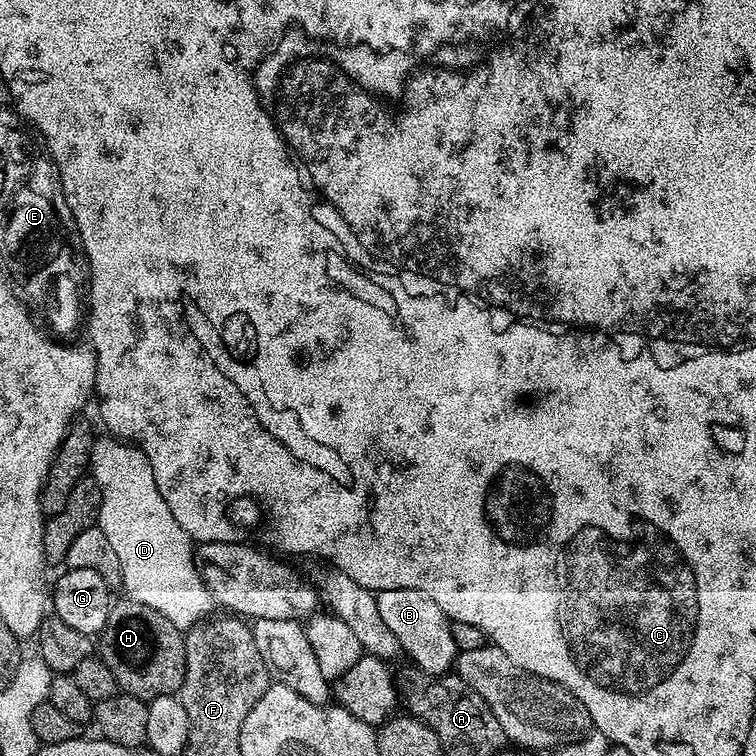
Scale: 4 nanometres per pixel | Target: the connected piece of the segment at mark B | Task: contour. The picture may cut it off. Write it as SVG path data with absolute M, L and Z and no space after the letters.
M399 588L376 593L376 601L386 626L394 633L394 638L398 638L401 651L412 658L419 671L427 676L443 676L453 671L458 655L456 636L452 633L454 624L434 598L422 594L422 590Z

